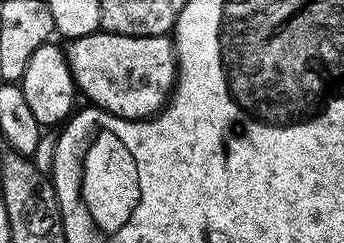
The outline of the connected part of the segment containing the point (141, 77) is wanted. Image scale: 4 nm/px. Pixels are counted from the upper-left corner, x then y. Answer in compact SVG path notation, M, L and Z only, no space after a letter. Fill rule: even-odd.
M101 30L67 41L66 55L79 95L123 120L155 116L176 86L176 45L171 35L127 36Z

